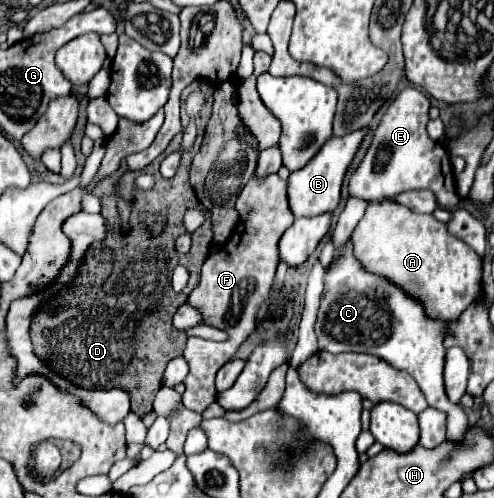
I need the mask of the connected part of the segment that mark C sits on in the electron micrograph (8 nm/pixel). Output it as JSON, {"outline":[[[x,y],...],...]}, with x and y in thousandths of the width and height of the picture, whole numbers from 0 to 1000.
{"outline":[[[700,484],[680,504],[668,540],[656,552],[656,592],[644,616],[636,665],[648,705],[749,709],[781,721],[794,737],[826,745],[862,793],[862,809],[903,829],[907,886],[935,890],[951,861],[947,833],[931,813],[915,809],[899,785],[903,649],[911,645],[870,637],[846,600],[814,584],[781,556],[745,548],[717,516],[713,484]]]}

